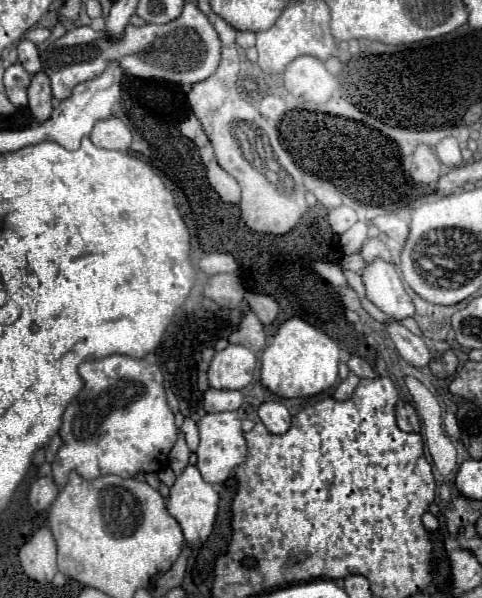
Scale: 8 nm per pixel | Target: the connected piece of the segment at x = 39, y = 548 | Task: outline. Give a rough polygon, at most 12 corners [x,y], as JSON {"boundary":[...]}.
{"boundary":[[41,527],[21,545],[19,563],[35,581],[57,573],[55,539]]}

